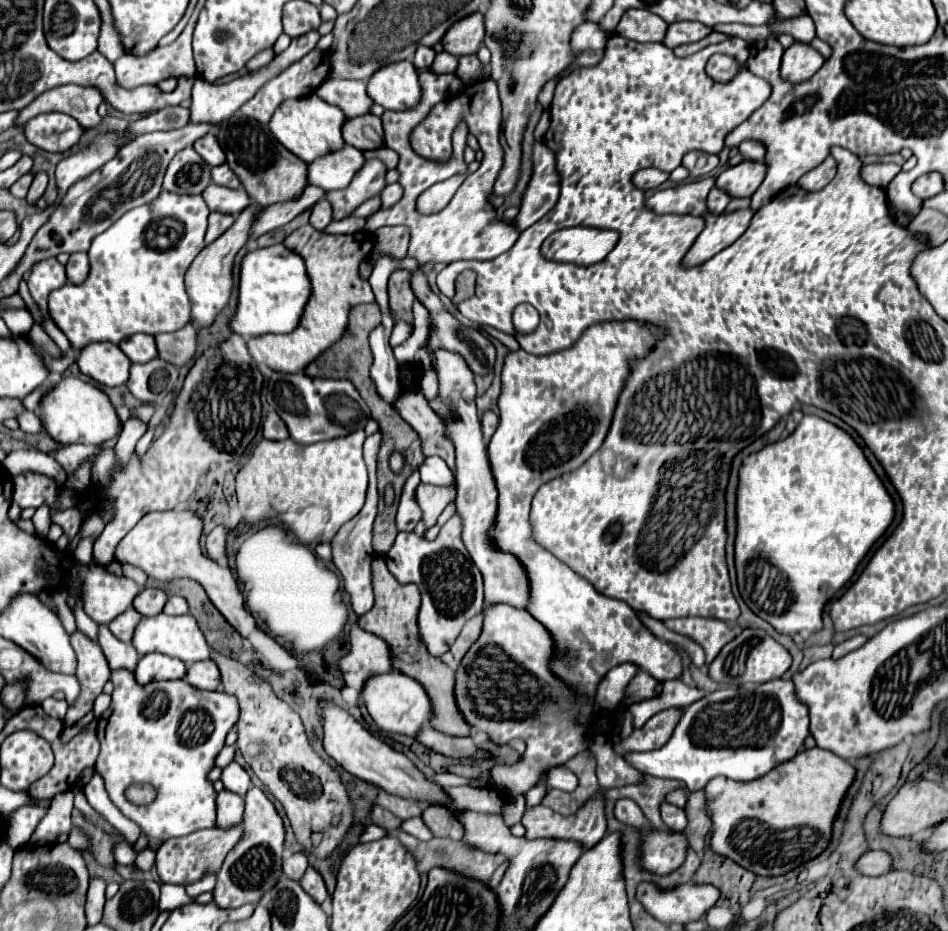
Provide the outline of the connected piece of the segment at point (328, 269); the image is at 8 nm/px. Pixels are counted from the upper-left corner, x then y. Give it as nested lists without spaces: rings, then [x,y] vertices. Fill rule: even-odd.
[[[303,225],[283,241],[285,247],[305,259],[313,293],[303,311],[303,323],[299,323],[295,331],[285,335],[261,335],[247,341],[249,353],[257,363],[265,363],[273,371],[303,371],[319,353],[331,347],[345,333],[347,313],[351,307],[363,301],[375,301],[371,285],[359,279],[359,263],[365,261],[373,249],[371,237],[373,235],[367,231],[357,231],[353,235],[327,235],[323,231],[315,231],[311,225]]]

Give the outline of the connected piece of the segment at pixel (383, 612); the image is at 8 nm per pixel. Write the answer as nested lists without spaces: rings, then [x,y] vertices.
[[[375,557],[375,563],[371,563],[371,575],[373,575],[373,591],[375,591],[375,607],[359,619],[359,625],[365,631],[371,631],[385,639],[391,647],[391,665],[393,671],[399,671],[403,675],[413,677],[417,683],[423,685],[431,699],[433,715],[431,715],[431,725],[433,729],[439,729],[441,733],[447,735],[457,735],[465,737],[469,735],[469,725],[463,721],[463,715],[459,713],[455,705],[455,695],[453,695],[453,669],[449,669],[441,659],[429,655],[425,651],[425,645],[419,637],[417,629],[417,611],[421,605],[421,597],[415,585],[401,585],[397,583],[395,577],[387,571],[387,565],[383,557]]]

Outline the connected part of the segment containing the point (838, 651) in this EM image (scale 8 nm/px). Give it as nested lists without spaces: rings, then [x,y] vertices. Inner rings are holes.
[[[855,635],[855,637],[851,637],[851,639],[843,641],[843,643],[839,643],[839,645],[835,647],[835,651],[833,651],[833,657],[835,657],[835,659],[841,659],[843,655],[847,655],[847,653],[859,649],[863,643],[867,643],[867,637],[865,637],[865,635]]]

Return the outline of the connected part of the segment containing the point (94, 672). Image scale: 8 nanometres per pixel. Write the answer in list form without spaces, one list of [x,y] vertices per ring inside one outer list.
[[[75,631],[71,635],[71,645],[77,653],[79,665],[77,665],[75,677],[79,679],[81,693],[79,693],[79,699],[75,699],[75,703],[69,705],[69,711],[63,719],[65,727],[71,727],[73,723],[77,723],[81,717],[85,717],[93,709],[95,697],[103,691],[103,685],[111,677],[107,659],[95,641],[87,639],[81,631]]]

